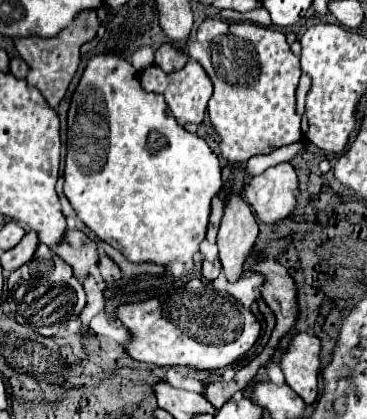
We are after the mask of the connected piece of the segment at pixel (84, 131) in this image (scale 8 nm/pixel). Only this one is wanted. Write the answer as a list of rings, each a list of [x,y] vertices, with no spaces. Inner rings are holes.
[[[92,55],[86,63],[86,69],[76,85],[76,91],[70,97],[70,109],[68,109],[68,155],[66,155],[66,169],[64,169],[64,195],[68,197],[68,201],[72,203],[76,217],[96,233],[98,239],[106,241],[110,247],[114,247],[116,251],[124,253],[128,257],[128,261],[132,263],[144,263],[144,261],[152,261],[152,263],[160,263],[160,265],[168,265],[172,261],[180,261],[180,263],[192,263],[192,255],[198,253],[198,245],[204,241],[206,237],[206,223],[208,223],[208,215],[210,215],[210,201],[212,197],[216,197],[216,193],[222,189],[224,179],[220,173],[220,161],[218,157],[212,153],[212,149],[206,145],[204,139],[200,139],[198,135],[188,133],[184,127],[178,125],[178,121],[172,117],[164,97],[156,95],[156,93],[148,93],[140,87],[140,79],[138,79],[138,71],[122,57],[118,55]]]

